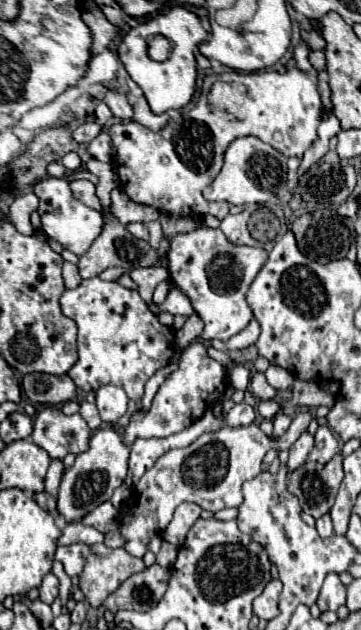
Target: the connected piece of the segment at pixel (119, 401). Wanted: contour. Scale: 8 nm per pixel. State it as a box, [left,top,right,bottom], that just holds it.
[96,385,128,423]

